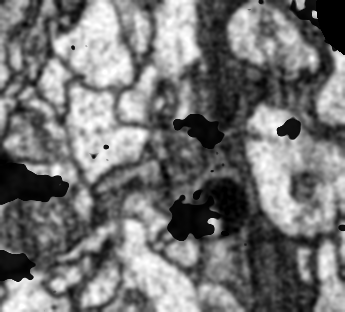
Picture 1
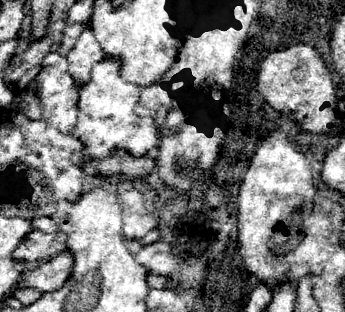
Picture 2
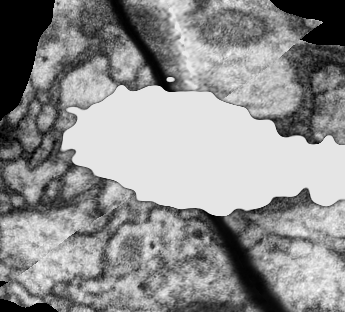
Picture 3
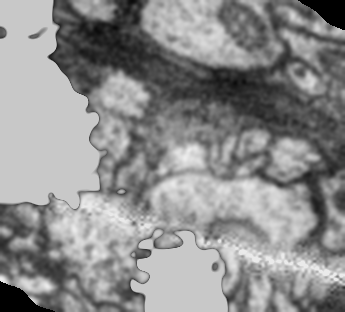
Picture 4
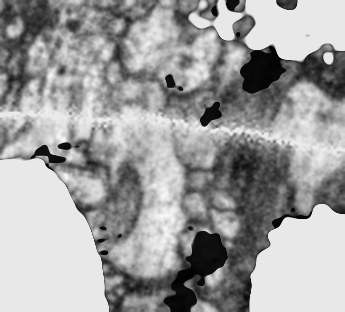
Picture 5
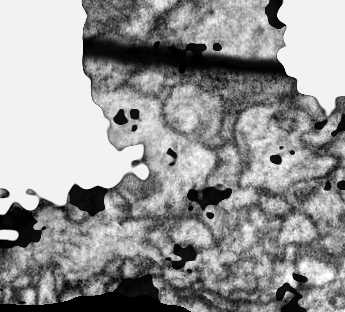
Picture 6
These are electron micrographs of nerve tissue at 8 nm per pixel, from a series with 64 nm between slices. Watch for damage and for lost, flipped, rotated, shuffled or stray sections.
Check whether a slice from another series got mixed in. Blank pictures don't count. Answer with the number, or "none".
none

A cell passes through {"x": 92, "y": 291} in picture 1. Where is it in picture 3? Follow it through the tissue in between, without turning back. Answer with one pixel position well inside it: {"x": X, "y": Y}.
{"x": 80, "y": 178}

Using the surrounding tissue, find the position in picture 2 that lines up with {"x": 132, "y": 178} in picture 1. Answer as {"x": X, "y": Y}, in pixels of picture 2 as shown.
{"x": 123, "y": 177}

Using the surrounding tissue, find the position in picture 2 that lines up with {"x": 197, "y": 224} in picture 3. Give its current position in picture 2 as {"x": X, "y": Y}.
{"x": 88, "y": 148}

